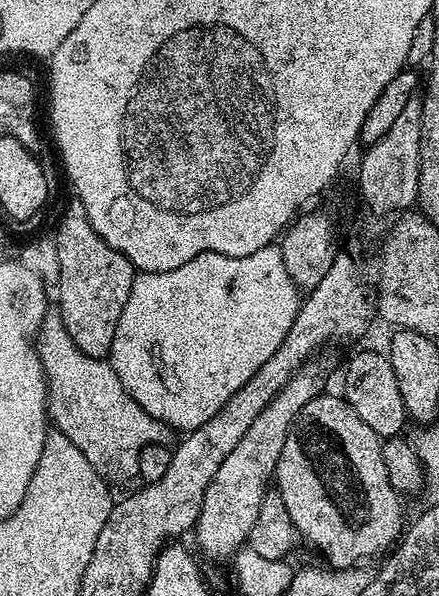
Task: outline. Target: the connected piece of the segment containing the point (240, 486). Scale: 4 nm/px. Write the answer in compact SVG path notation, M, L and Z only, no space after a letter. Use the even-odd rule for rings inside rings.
M307 362L295 372L294 377L278 391L277 398L256 414L256 422L248 426L244 438L236 442L232 454L220 462L216 478L212 478L212 482L208 482L208 490L204 490L204 506L200 506L196 525L199 553L202 551L206 556L229 561L249 541L256 514L260 514L260 506L274 480L274 471L294 419L304 406L308 406L308 402L312 402L312 398L323 395L322 375L326 368L314 363Z

